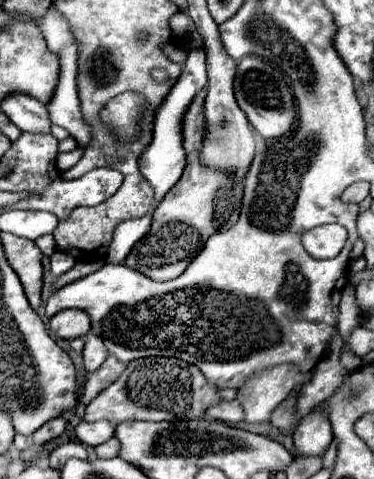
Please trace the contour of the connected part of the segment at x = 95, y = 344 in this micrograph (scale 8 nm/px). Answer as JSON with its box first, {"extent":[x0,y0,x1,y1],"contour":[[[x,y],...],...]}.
{"extent":[83,332,107,372],"contour":[[[89,332],[85,348],[83,348],[83,366],[85,366],[85,372],[97,370],[103,364],[105,358],[107,358],[107,350],[105,350],[103,342],[95,334]]]}

